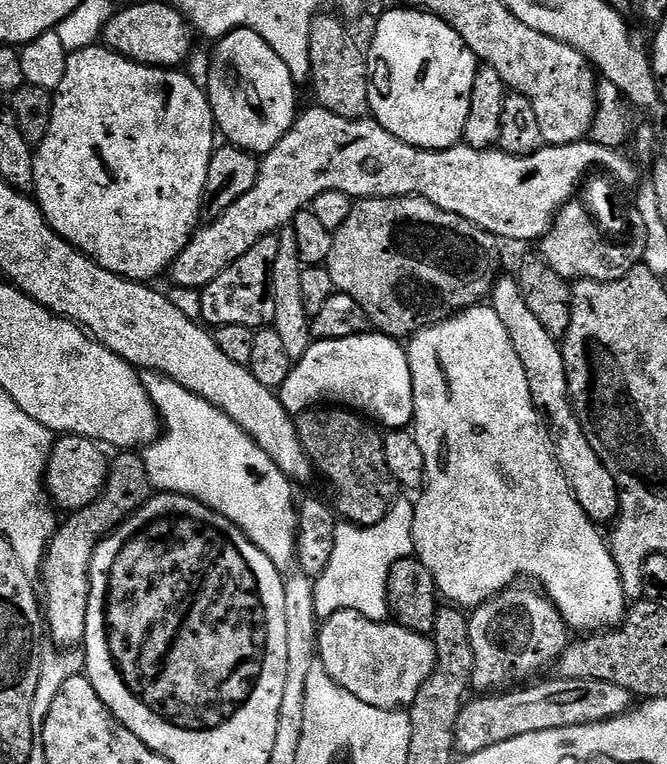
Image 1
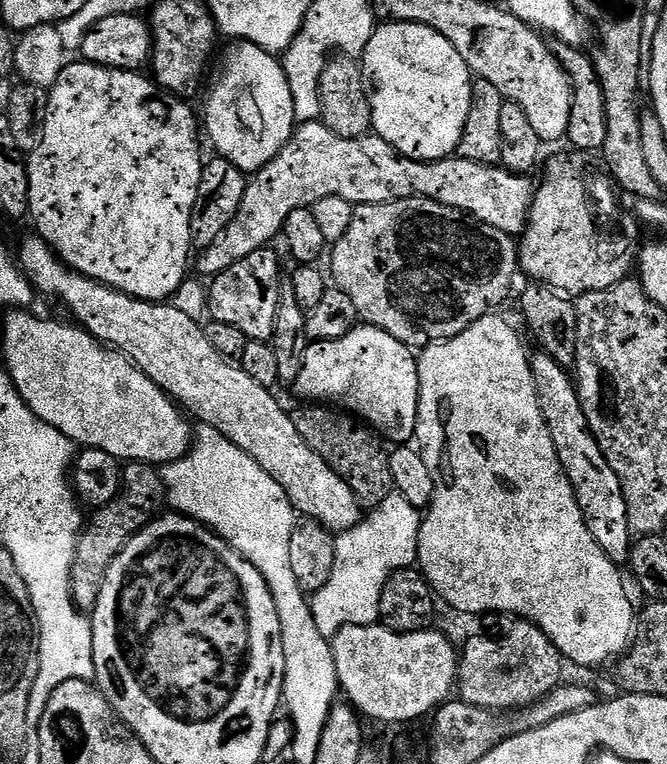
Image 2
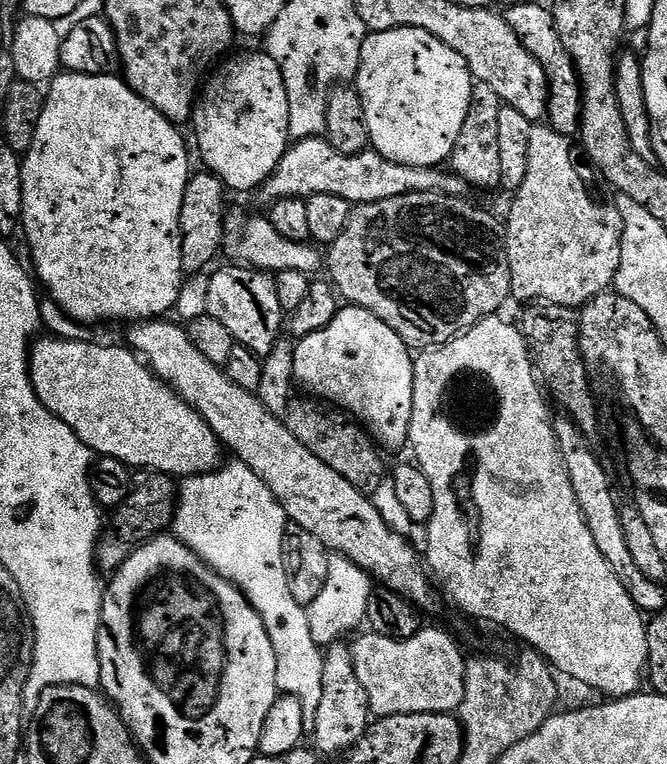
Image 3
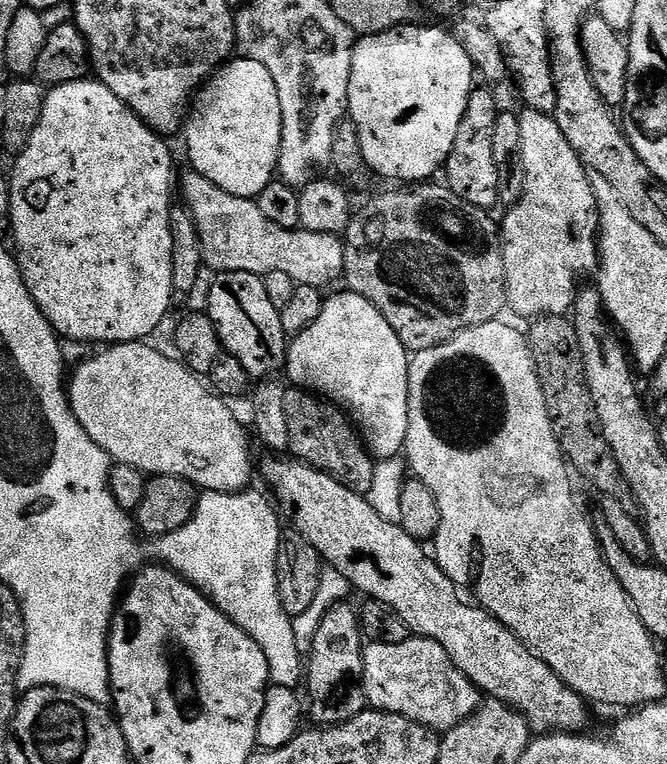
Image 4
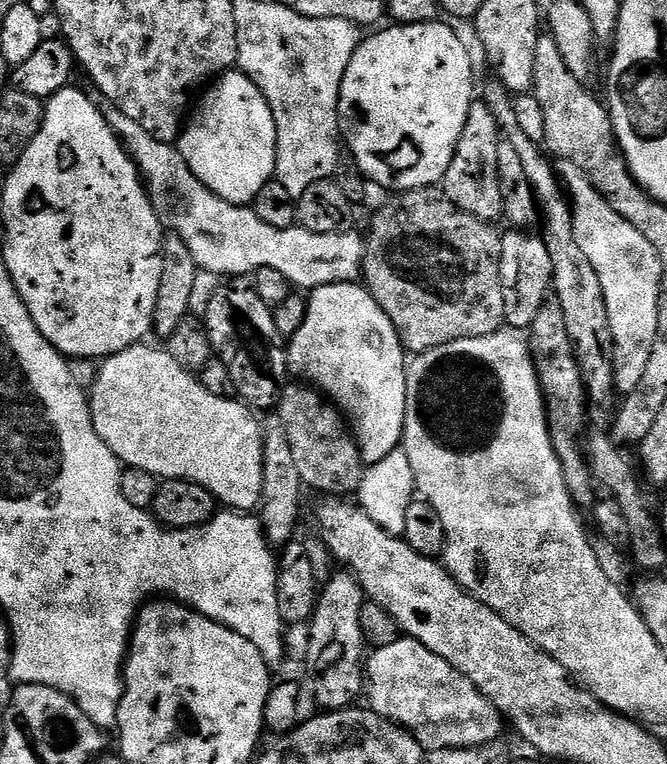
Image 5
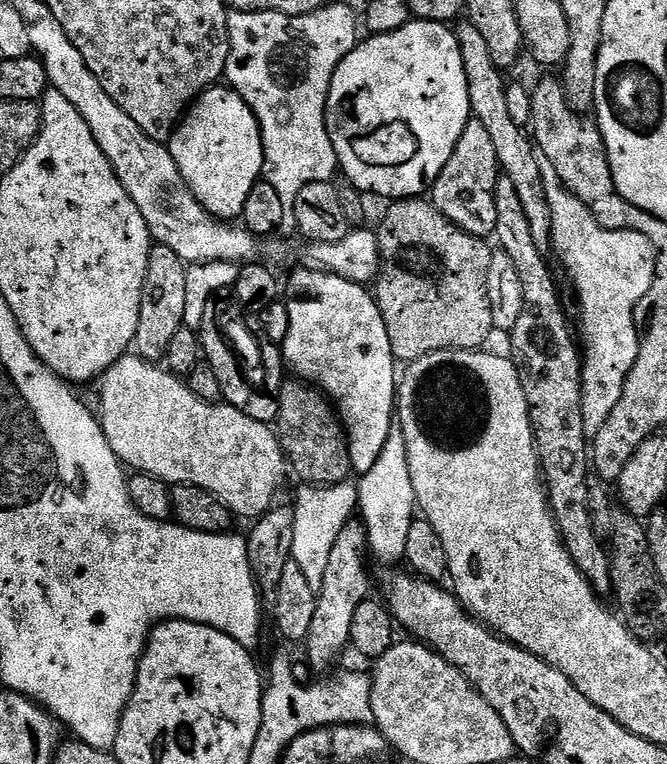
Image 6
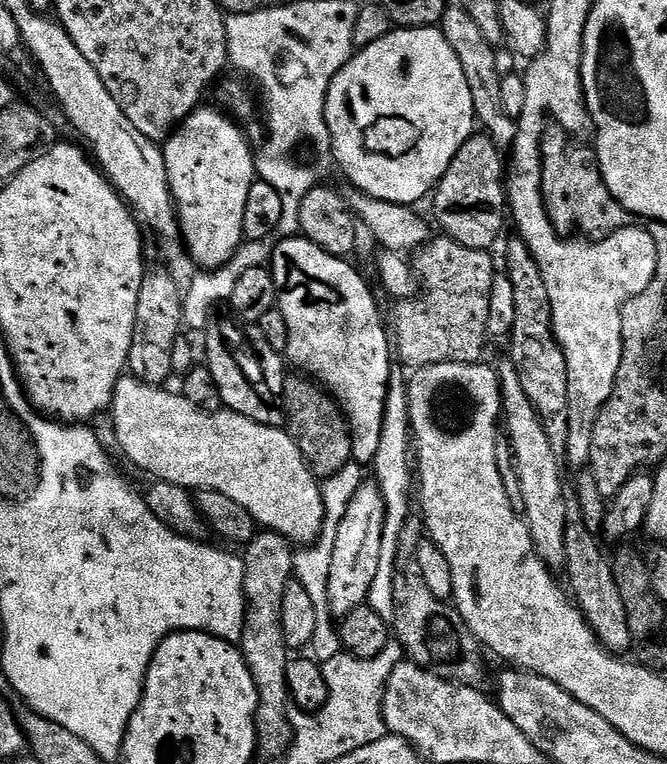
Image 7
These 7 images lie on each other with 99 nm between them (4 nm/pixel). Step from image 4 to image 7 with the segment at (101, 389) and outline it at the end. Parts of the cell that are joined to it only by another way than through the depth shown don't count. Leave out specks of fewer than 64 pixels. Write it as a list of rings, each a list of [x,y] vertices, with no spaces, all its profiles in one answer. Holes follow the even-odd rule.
[[[125,374],[120,377],[114,390],[114,398],[110,409],[110,415],[118,434],[120,452],[123,455],[128,455],[142,471],[153,472],[153,477],[156,480],[165,480],[189,490],[199,490],[201,488],[218,490],[218,494],[226,494],[226,498],[234,498],[234,502],[238,502],[238,506],[243,506],[244,509],[250,510],[250,514],[256,519],[256,523],[261,529],[277,532],[279,536],[285,536],[287,540],[291,540],[293,545],[307,546],[315,544],[318,537],[320,537],[320,531],[324,529],[324,503],[320,493],[321,481],[309,470],[308,463],[302,458],[298,446],[293,442],[287,431],[284,428],[271,428],[270,426],[262,426],[258,422],[250,422],[250,418],[242,418],[237,412],[227,410],[199,412],[183,394],[176,393],[175,396],[174,393],[167,392],[168,390],[164,386],[143,384],[140,380],[135,380],[131,374]]]

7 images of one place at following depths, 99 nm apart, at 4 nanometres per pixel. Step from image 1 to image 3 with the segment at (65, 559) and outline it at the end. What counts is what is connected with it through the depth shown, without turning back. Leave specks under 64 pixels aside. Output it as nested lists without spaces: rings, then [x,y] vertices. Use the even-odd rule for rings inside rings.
[[[140,470],[135,473],[130,494],[111,513],[112,521],[107,521],[96,543],[96,567],[101,573],[114,574],[124,565],[126,558],[135,548],[147,540],[167,533],[176,516],[178,484],[165,472]]]

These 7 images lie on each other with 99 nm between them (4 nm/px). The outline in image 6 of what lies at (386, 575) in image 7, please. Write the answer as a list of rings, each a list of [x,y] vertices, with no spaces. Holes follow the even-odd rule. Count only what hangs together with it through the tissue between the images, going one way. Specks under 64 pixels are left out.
[[[398,426],[390,430],[390,438],[382,450],[374,467],[359,477],[360,490],[359,515],[368,529],[368,542],[373,553],[377,552],[384,560],[404,560],[406,550],[406,534],[410,530],[414,517],[418,512],[414,482],[410,482],[410,466],[406,454],[406,438],[404,431]]]

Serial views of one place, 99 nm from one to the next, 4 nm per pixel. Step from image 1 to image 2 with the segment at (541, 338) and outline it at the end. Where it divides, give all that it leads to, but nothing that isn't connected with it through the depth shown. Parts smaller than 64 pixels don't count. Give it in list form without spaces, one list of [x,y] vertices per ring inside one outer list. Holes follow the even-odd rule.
[[[533,351],[530,359],[534,390],[538,394],[542,418],[550,430],[550,438],[554,442],[554,450],[558,450],[558,458],[562,462],[566,478],[570,478],[574,498],[578,498],[586,530],[590,530],[594,542],[602,546],[602,554],[606,554],[606,558],[610,558],[618,566],[627,565],[634,543],[634,534],[630,530],[630,518],[626,510],[626,498],[622,494],[622,482],[618,482],[618,474],[610,470],[606,454],[602,454],[594,434],[588,428],[586,414],[582,410],[582,402],[576,392],[573,377],[569,369],[561,367],[545,352]]]

